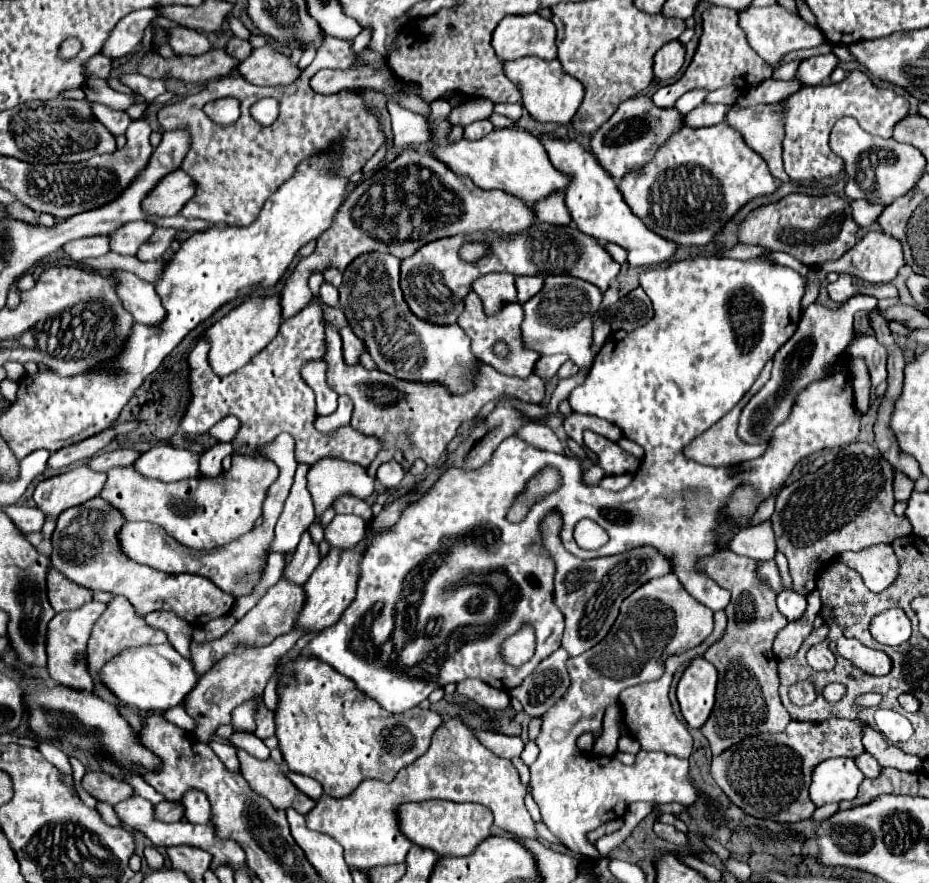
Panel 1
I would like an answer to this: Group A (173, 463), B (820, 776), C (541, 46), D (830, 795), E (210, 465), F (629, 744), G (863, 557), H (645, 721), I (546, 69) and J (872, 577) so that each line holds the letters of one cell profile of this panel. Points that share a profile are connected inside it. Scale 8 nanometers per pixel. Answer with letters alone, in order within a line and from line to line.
A
B D
C
E
F
G J
H
I

